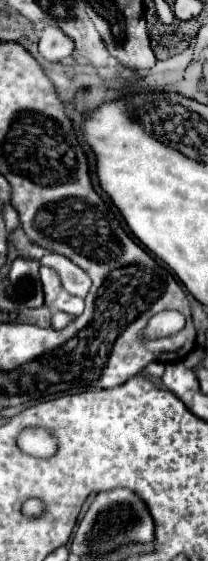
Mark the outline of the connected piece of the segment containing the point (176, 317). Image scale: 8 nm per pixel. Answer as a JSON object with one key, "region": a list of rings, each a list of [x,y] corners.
{"region":[[[164,310],[154,314],[146,324],[146,338],[166,338],[166,334],[176,334],[184,326],[184,316],[176,310]]]}

